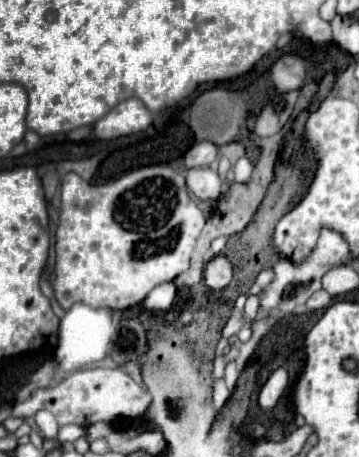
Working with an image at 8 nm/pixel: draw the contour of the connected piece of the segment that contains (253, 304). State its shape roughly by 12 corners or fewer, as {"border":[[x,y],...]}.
{"border":[[261,294],[247,296],[247,304],[243,316],[247,320],[253,320]]}

